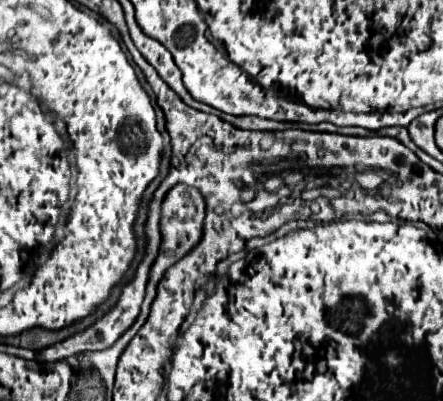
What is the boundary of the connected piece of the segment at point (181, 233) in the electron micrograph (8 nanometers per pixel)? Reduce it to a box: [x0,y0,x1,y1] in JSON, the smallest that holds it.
[144,184,206,304]

